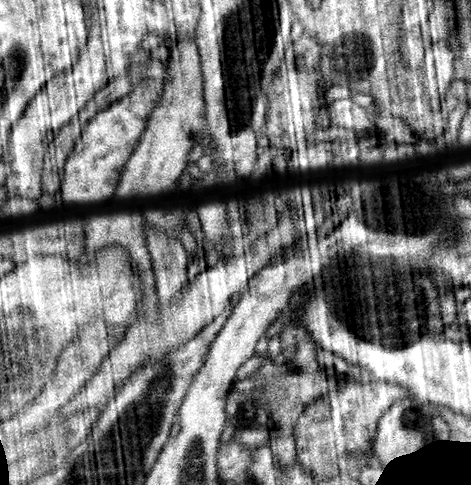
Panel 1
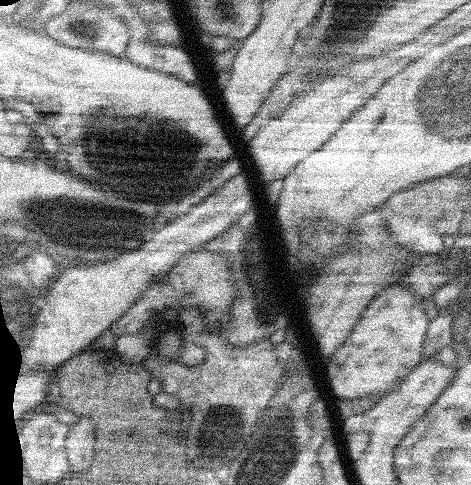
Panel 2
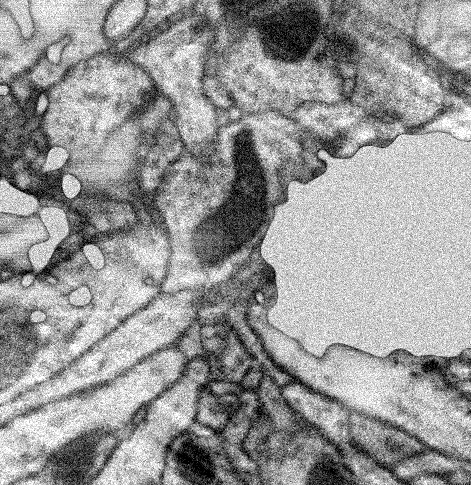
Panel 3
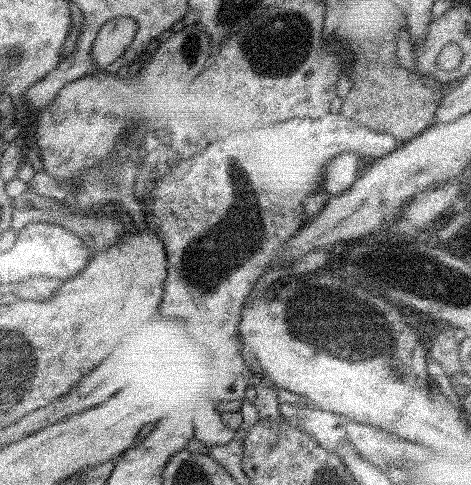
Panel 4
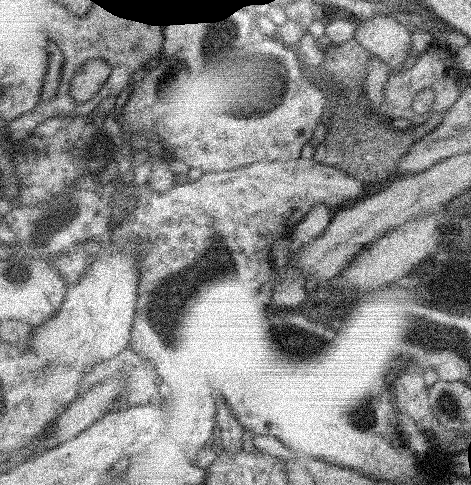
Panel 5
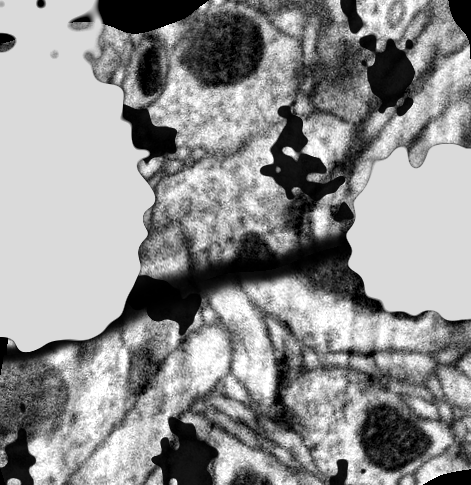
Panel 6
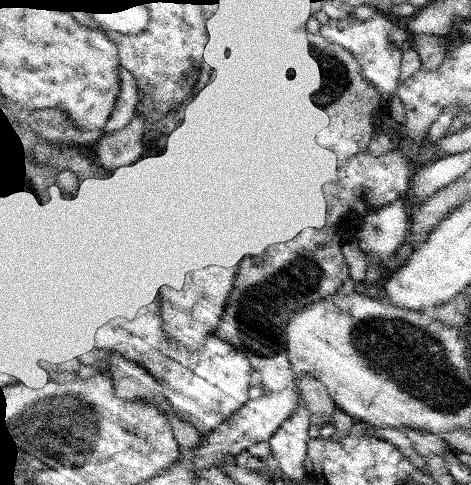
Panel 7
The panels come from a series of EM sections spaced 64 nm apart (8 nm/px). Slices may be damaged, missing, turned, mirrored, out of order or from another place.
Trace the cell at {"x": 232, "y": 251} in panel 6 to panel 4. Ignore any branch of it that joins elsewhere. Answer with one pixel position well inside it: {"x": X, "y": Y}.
{"x": 225, "y": 216}

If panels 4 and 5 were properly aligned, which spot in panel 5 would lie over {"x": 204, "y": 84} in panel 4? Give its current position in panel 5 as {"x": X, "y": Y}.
{"x": 177, "y": 126}

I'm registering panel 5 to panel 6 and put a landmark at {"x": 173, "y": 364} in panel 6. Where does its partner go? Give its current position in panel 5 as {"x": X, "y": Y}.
{"x": 113, "y": 423}

